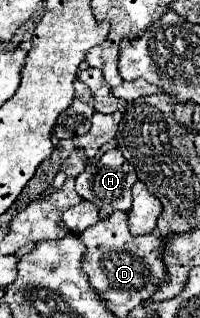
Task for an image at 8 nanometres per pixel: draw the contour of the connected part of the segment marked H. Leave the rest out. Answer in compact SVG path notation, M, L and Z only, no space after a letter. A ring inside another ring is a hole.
M113 148L105 152L99 162L89 162L85 166L85 170L75 178L75 188L83 200L93 202L97 206L101 220L105 220L115 210L121 210L121 212L131 210L131 188L135 182L137 182L135 168L123 158L123 154L117 148Z

